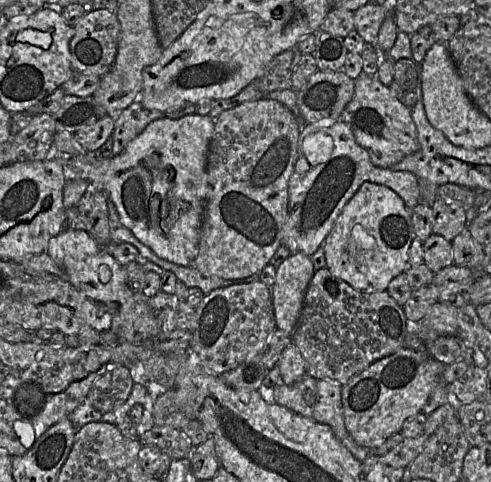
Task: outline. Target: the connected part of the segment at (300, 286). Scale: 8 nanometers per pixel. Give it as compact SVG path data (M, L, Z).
M292 253L278 266L277 279L271 286L276 328L288 334L294 331L314 273L311 255Z

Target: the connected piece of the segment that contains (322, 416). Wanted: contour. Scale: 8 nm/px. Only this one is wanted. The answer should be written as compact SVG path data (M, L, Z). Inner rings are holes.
M318 379L317 398L312 418L330 426L336 438L357 460L362 462L368 456L369 451L355 443L345 427L341 399L342 386L335 379Z

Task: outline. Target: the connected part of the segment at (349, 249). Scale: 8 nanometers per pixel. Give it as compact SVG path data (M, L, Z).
M365 182L348 202L335 227L325 241L329 268L351 287L362 292L382 292L407 269L407 260L415 238L412 211L398 195L380 184Z

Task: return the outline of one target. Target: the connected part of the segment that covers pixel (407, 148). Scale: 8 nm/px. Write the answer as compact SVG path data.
M363 75L356 81L351 100L342 121L353 131L367 156L380 166L394 166L417 150L417 125L413 111L399 101L377 75Z

